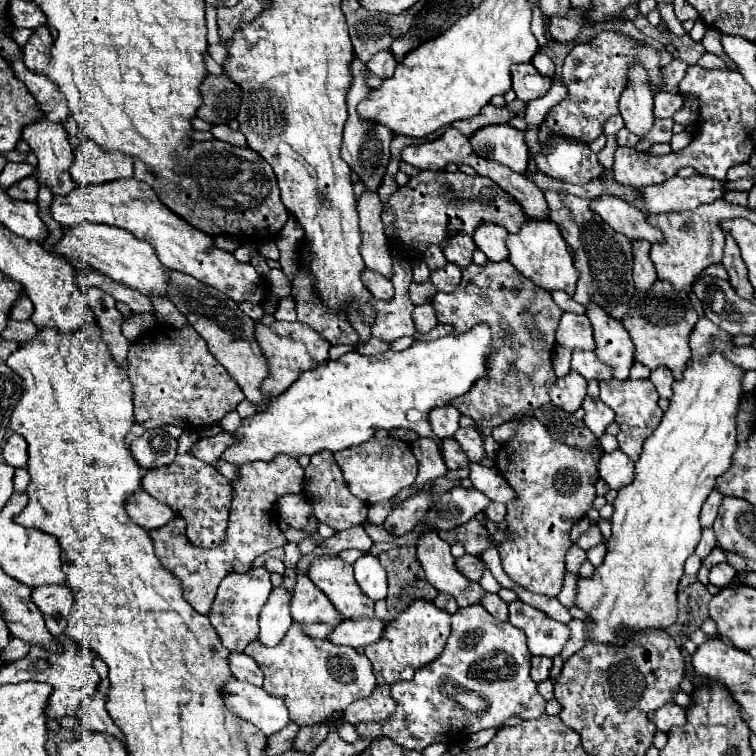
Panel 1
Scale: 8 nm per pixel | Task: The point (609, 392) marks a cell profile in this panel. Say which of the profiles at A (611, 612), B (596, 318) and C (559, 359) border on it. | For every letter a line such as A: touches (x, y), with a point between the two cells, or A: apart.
A: touches (649, 436)
B: touches (620, 379)
C: apart

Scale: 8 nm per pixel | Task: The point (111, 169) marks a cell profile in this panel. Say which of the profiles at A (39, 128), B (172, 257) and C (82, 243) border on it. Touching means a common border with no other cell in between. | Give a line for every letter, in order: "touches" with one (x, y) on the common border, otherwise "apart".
A: touches (70, 167)
B: touches (105, 182)
C: apart

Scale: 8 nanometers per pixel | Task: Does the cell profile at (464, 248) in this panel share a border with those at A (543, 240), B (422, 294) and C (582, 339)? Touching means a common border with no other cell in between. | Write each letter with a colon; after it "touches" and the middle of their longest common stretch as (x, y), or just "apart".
A: apart
B: apart
C: apart

